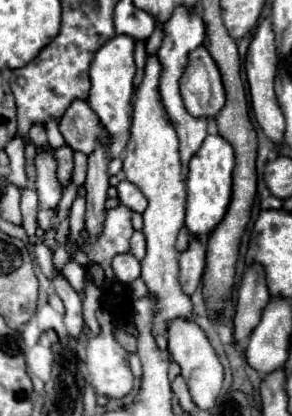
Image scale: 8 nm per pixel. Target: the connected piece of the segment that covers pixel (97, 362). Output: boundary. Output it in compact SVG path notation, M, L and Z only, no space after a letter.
M105 309L97 311L97 321L101 325L101 333L93 339L87 341L87 371L89 371L89 385L95 389L97 395L103 395L107 399L121 399L127 393L131 393L133 385L135 385L135 377L129 369L129 353L115 341L111 329L115 327L115 319L111 313L107 313Z

